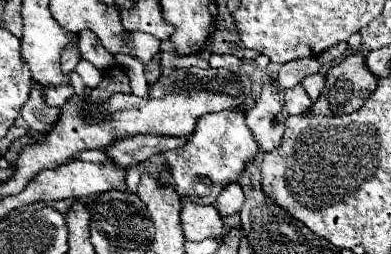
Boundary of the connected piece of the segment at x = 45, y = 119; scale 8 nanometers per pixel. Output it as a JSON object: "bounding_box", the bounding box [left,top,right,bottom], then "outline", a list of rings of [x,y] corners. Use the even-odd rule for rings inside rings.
{"bounding_box":[21,85,61,133],"outline":[[[35,85],[31,89],[31,97],[27,99],[27,103],[21,107],[21,117],[25,119],[25,123],[29,125],[29,129],[37,131],[37,133],[49,133],[55,123],[59,121],[59,115],[61,115],[61,109],[53,109],[53,107],[47,107],[45,101],[41,99],[41,93],[43,93],[43,87],[41,85]]]}

